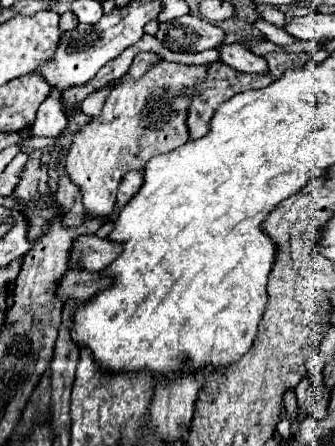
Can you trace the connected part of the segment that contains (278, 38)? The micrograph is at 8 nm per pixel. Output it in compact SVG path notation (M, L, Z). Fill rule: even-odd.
M262 18L256 20L256 28L262 30L262 32L266 34L266 38L268 38L270 42L274 42L274 44L292 44L292 42L296 42L296 40L292 40L290 36L286 36L286 34L282 32L282 28L276 28L274 24L270 24L270 22L262 20Z

